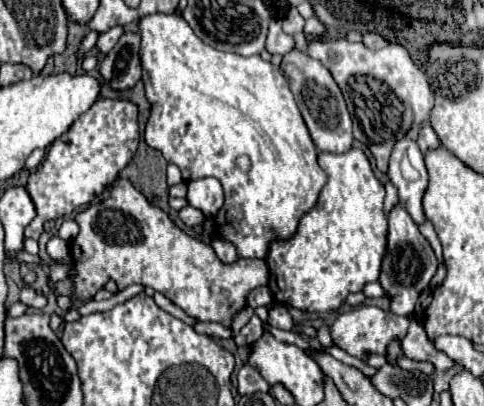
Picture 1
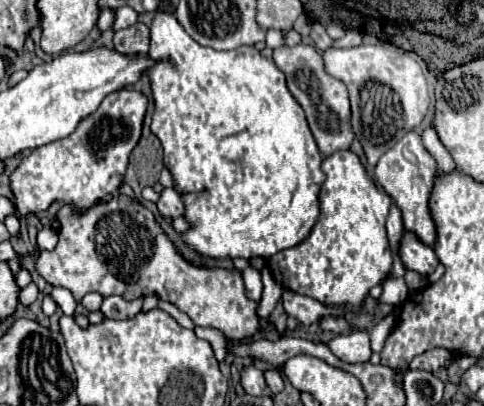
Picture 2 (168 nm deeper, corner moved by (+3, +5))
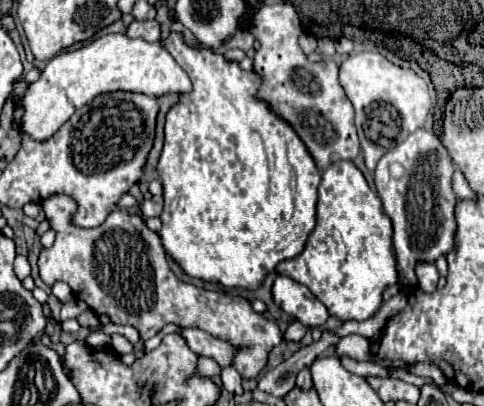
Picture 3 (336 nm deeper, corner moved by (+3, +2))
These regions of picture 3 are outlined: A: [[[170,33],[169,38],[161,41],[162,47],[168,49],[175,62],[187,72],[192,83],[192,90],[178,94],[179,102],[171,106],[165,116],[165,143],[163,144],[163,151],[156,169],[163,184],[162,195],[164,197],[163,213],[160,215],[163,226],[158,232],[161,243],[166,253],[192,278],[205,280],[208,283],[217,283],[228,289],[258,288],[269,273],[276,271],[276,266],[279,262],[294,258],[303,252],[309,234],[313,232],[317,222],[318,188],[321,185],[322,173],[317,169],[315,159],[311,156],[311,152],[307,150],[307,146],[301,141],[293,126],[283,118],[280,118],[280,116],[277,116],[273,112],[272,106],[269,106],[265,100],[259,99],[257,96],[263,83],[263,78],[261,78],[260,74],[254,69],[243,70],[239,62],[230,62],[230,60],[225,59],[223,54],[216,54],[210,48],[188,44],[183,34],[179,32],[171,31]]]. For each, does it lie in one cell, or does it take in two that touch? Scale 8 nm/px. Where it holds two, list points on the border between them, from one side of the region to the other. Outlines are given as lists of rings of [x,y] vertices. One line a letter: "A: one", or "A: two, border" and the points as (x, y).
A: one

